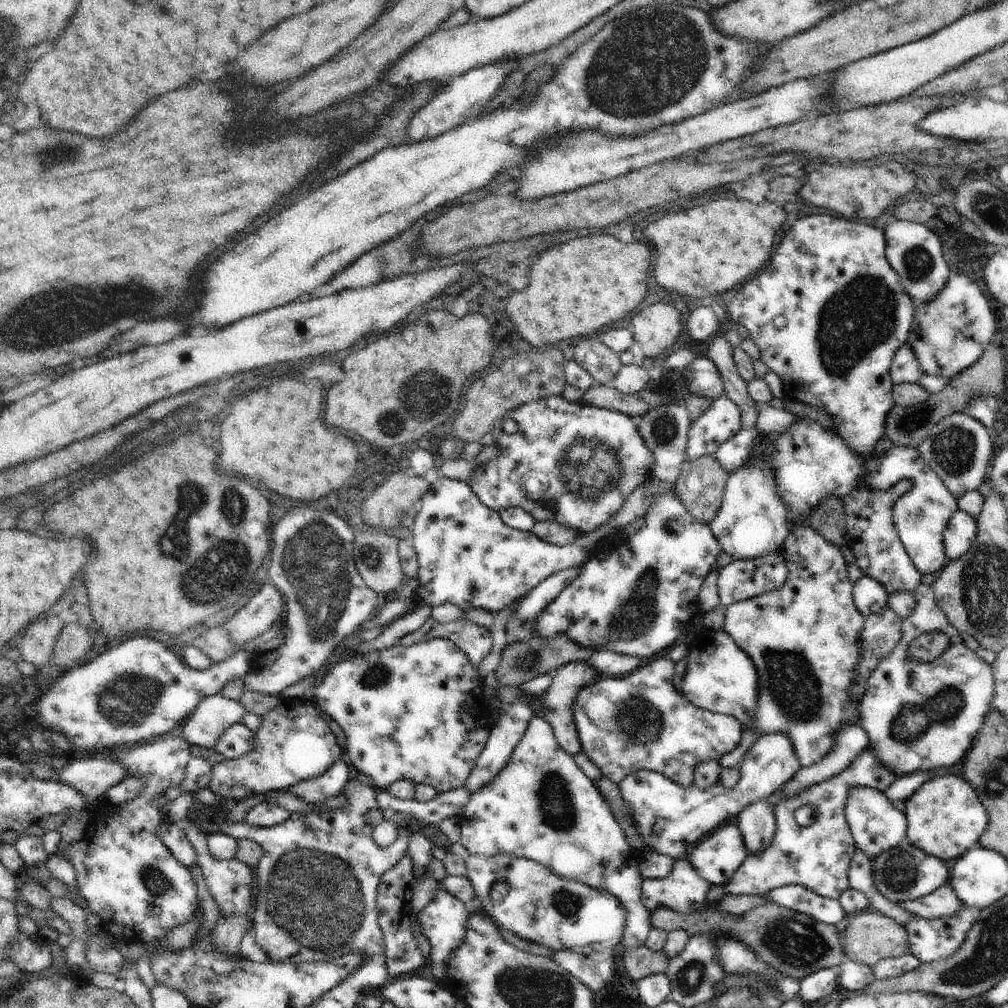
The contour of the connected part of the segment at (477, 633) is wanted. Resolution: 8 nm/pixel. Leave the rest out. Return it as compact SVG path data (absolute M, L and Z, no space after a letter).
M427 618L421 628L415 632L403 636L397 644L401 646L411 646L411 644L423 644L431 640L451 640L469 660L471 666L479 666L481 660L489 654L491 650L491 630L473 624L469 620L457 620L449 624L439 624L433 618Z

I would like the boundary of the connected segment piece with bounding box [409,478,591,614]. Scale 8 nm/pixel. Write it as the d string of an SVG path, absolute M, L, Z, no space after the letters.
M437 478L421 498L419 512L411 528L413 548L417 552L417 590L415 600L425 606L453 604L463 612L485 608L491 614L523 600L545 578L565 570L581 568L589 560L589 550L569 544L553 546L533 532L513 530L503 524L497 512L491 512L473 494L465 482Z

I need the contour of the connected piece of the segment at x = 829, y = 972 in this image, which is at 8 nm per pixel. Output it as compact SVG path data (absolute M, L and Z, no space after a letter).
M827 968L827 970L819 970L819 972L813 972L807 978L803 978L799 982L799 994L797 994L797 998L803 1004L811 1004L815 1000L825 998L827 994L831 994L835 990L839 990L837 968Z

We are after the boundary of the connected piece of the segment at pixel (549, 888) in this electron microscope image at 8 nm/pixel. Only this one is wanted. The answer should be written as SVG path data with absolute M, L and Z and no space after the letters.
M511 854L491 858L469 856L465 860L465 878L497 928L505 928L527 942L551 948L553 952L573 950L575 954L605 952L621 942L625 908L613 894L559 878L535 860Z

